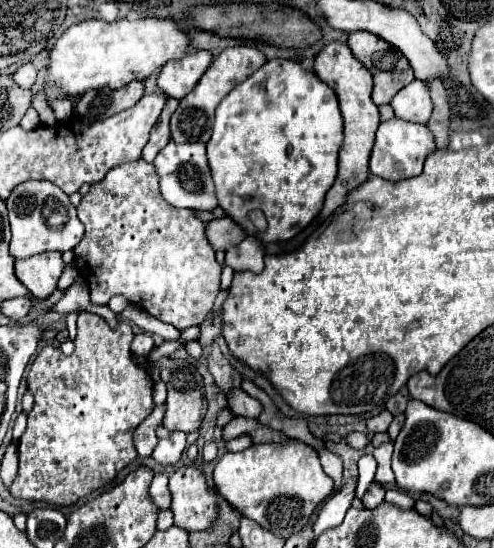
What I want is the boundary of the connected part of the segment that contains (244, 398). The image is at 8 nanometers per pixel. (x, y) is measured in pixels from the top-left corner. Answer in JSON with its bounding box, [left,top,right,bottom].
[228,387,262,419]

